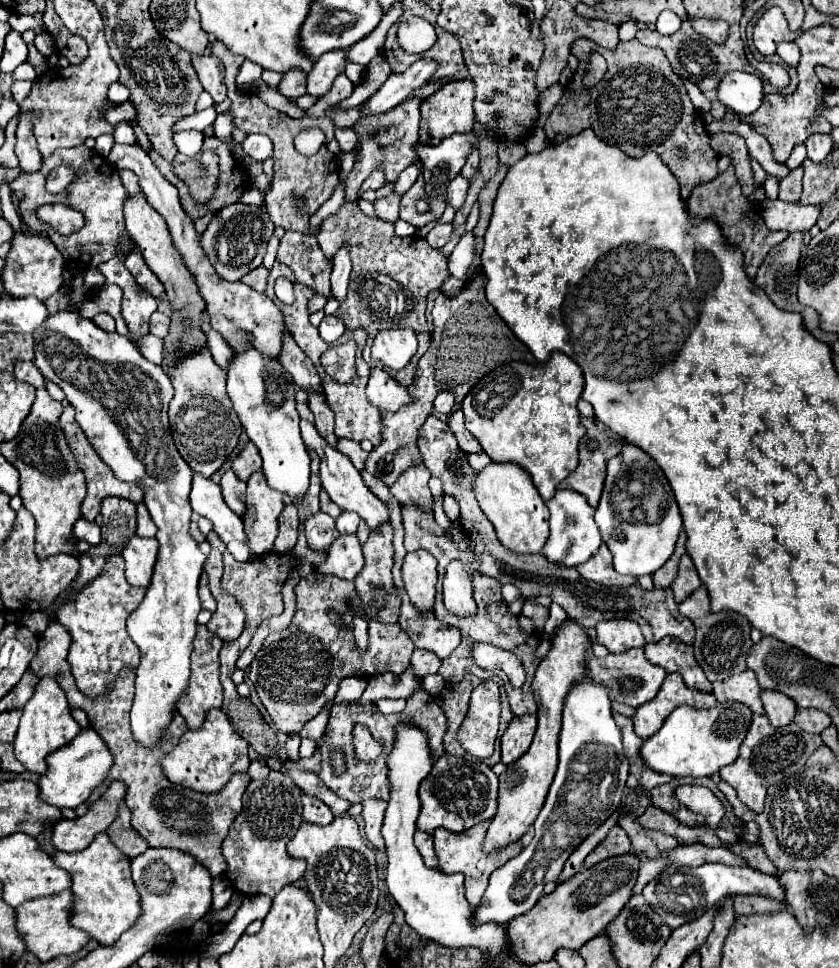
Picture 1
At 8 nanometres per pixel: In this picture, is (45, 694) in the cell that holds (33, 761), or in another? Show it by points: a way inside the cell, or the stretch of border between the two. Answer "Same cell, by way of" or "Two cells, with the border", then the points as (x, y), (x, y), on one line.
Same cell, by way of (37, 745), (39, 713)

